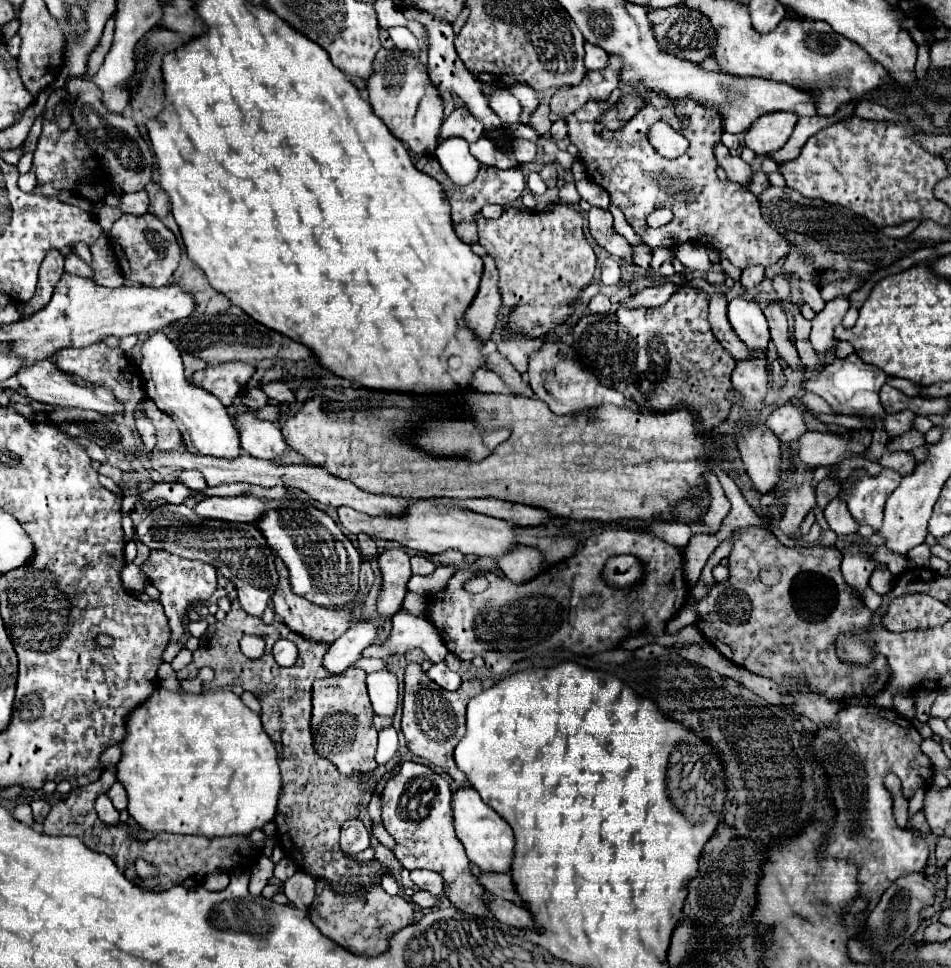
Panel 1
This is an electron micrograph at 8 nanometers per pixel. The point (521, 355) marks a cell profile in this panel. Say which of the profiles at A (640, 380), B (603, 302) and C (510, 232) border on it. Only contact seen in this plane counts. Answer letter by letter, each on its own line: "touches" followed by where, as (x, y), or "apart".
A: apart
B: apart
C: touches (517, 332)

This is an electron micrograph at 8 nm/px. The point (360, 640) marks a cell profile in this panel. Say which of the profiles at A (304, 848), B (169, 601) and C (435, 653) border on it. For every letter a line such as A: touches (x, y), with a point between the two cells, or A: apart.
A: touches (322, 662)
B: apart
C: touches (364, 648)

